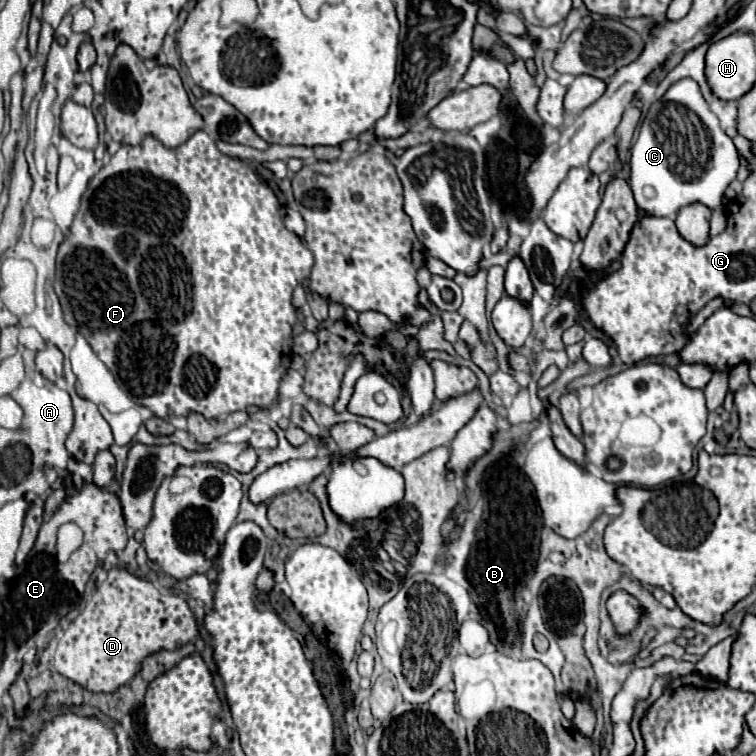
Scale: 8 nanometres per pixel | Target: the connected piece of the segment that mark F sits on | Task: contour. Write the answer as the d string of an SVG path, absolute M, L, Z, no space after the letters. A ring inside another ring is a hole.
M201 129L204 132L195 132L179 148L165 148L153 136L147 136L139 146L121 146L117 154L111 156L109 164L91 178L81 198L81 208L69 228L69 236L65 236L57 254L55 292L61 300L65 322L69 326L75 322L93 352L111 370L117 384L131 396L131 400L149 408L163 420L169 420L169 410L175 416L199 412L205 418L217 418L221 414L247 410L249 406L265 408L277 400L277 388L291 356L285 342L291 342L291 330L297 320L295 308L291 306L291 294L295 286L309 276L313 266L313 254L297 234L285 228L279 200L267 182L261 180L249 164L221 154L204 129Z

